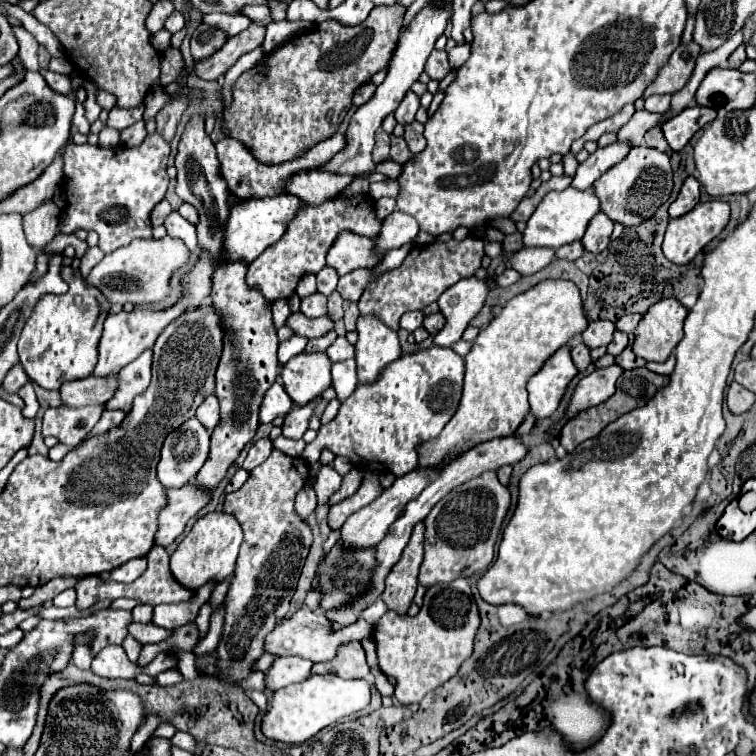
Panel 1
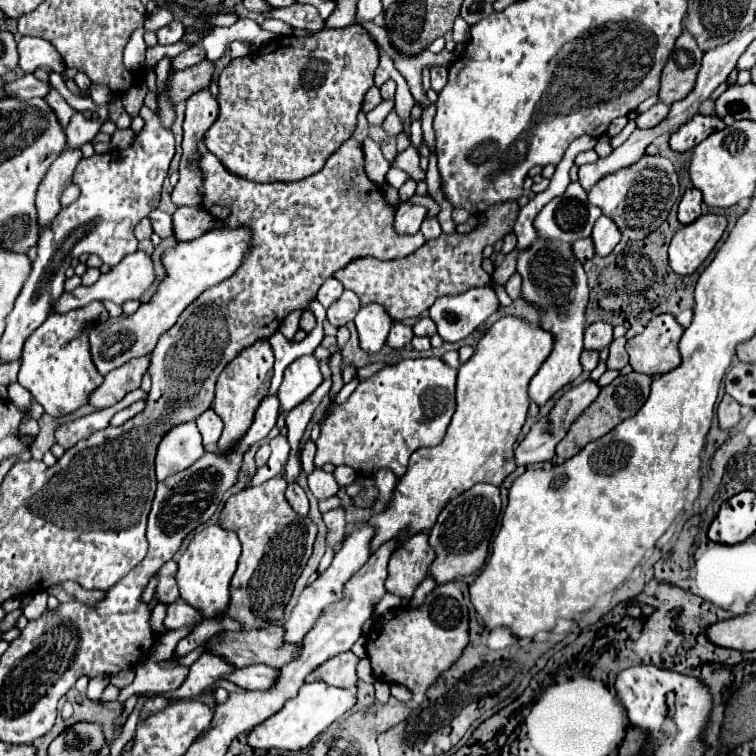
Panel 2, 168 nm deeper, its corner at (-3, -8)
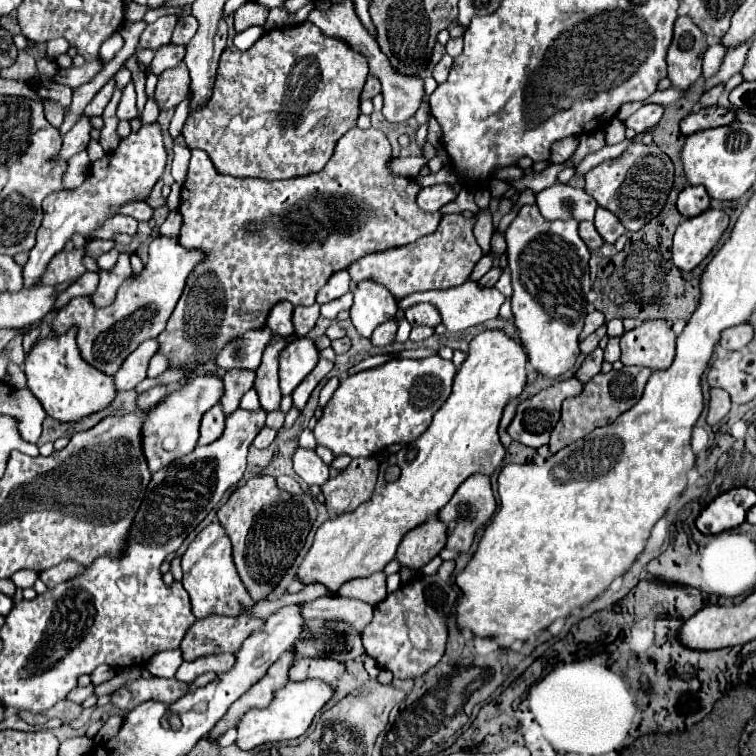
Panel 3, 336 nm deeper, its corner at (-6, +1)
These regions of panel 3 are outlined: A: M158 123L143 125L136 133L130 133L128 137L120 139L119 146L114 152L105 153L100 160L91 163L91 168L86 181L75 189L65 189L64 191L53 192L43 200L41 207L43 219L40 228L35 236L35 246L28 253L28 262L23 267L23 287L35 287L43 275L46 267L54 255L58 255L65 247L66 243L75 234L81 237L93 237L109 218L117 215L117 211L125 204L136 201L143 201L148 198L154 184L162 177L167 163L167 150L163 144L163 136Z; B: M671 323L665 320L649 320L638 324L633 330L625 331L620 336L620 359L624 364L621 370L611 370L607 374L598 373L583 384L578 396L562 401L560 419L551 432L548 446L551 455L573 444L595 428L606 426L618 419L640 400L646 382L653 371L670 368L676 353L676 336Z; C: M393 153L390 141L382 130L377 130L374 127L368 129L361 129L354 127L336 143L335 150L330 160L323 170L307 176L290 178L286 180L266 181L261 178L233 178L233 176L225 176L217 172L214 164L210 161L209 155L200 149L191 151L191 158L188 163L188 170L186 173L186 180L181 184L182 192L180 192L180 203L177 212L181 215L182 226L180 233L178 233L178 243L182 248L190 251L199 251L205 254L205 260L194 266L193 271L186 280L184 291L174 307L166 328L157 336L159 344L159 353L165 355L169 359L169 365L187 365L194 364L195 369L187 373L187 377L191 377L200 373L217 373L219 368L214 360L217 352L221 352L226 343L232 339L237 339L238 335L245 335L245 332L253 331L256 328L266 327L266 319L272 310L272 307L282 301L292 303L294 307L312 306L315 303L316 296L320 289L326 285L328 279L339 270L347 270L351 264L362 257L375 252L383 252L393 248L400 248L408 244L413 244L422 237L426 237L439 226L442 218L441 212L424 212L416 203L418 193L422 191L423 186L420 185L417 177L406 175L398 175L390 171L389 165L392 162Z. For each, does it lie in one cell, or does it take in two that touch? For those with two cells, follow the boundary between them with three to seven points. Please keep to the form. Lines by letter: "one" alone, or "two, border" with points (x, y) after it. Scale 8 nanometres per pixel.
A: one
B: two, border (624, 366), (640, 365), (653, 370)
C: one

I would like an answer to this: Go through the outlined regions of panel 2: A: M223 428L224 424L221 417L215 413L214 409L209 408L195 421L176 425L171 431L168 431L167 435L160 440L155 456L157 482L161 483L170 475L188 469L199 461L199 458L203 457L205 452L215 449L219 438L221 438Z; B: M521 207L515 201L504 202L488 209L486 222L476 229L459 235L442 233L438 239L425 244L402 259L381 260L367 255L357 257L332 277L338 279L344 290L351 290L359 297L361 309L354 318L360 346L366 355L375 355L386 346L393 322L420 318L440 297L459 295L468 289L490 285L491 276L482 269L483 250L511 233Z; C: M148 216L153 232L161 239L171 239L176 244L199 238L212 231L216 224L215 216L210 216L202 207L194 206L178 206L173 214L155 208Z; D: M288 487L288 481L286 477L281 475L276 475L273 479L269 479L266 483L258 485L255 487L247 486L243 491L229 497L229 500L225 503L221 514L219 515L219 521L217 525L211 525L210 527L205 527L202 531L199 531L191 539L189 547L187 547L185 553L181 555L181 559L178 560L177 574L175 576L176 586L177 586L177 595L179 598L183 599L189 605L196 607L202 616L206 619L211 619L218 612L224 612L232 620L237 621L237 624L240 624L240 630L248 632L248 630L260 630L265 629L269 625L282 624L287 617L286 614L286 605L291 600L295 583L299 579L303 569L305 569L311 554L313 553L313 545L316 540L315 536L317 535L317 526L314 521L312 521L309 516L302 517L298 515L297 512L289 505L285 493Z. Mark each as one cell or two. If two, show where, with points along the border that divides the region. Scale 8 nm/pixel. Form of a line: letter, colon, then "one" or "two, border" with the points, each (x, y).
A: two, border (195, 421), (194, 423), (199, 431), (202, 444), (207, 450)
B: two, border (362, 306), (373, 302), (377, 303), (394, 321)
C: two, border (172, 214), (172, 230), (178, 241)
D: two, border (218, 523), (231, 530), (241, 546), (236, 569), (229, 581), (229, 599), (224, 611)

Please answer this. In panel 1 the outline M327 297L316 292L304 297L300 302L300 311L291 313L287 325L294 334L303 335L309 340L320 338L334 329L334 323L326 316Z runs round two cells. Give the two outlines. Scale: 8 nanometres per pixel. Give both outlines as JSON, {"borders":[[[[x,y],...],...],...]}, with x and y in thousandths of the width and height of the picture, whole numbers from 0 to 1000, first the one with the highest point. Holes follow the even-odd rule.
{"borders":[[[[418,386],[407,393],[402,393],[397,399],[397,411],[409,422],[431,418],[433,393],[426,388]]],[[[399,413],[385,414],[380,422],[380,430],[385,431],[389,442],[401,443],[409,450],[423,447],[442,435],[442,427],[434,418],[409,422]]]]}

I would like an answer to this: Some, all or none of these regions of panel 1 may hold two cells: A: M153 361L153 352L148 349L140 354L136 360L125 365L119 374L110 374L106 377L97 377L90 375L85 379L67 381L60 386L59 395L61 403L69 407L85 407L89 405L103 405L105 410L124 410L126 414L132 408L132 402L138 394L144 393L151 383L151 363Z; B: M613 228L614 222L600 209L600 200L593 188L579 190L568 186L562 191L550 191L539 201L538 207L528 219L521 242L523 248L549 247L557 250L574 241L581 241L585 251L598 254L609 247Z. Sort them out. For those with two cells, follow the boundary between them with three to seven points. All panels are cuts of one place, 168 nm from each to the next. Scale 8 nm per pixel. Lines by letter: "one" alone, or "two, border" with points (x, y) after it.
A: two, border (119, 374), (118, 386), (105, 404)
B: two, border (601, 210), (588, 222), (581, 240)

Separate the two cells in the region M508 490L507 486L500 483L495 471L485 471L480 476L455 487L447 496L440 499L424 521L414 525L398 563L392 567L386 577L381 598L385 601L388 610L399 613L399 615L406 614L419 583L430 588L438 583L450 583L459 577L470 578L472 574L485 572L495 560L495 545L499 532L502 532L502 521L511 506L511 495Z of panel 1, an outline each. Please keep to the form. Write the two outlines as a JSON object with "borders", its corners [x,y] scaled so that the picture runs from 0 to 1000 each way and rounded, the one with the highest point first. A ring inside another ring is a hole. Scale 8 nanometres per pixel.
{"borders":[[[[642,623],[598,647],[571,671],[560,689],[562,734],[553,759],[556,772],[569,778],[607,763],[622,765],[624,759],[646,753],[655,741],[655,721],[660,704],[664,704],[664,689],[676,669],[672,648],[661,639],[655,623]]],[[[560,690],[548,694],[537,725],[509,767],[504,791],[509,795],[513,807],[528,811],[528,813],[540,810],[554,772],[554,753],[562,734],[561,704]]]]}

